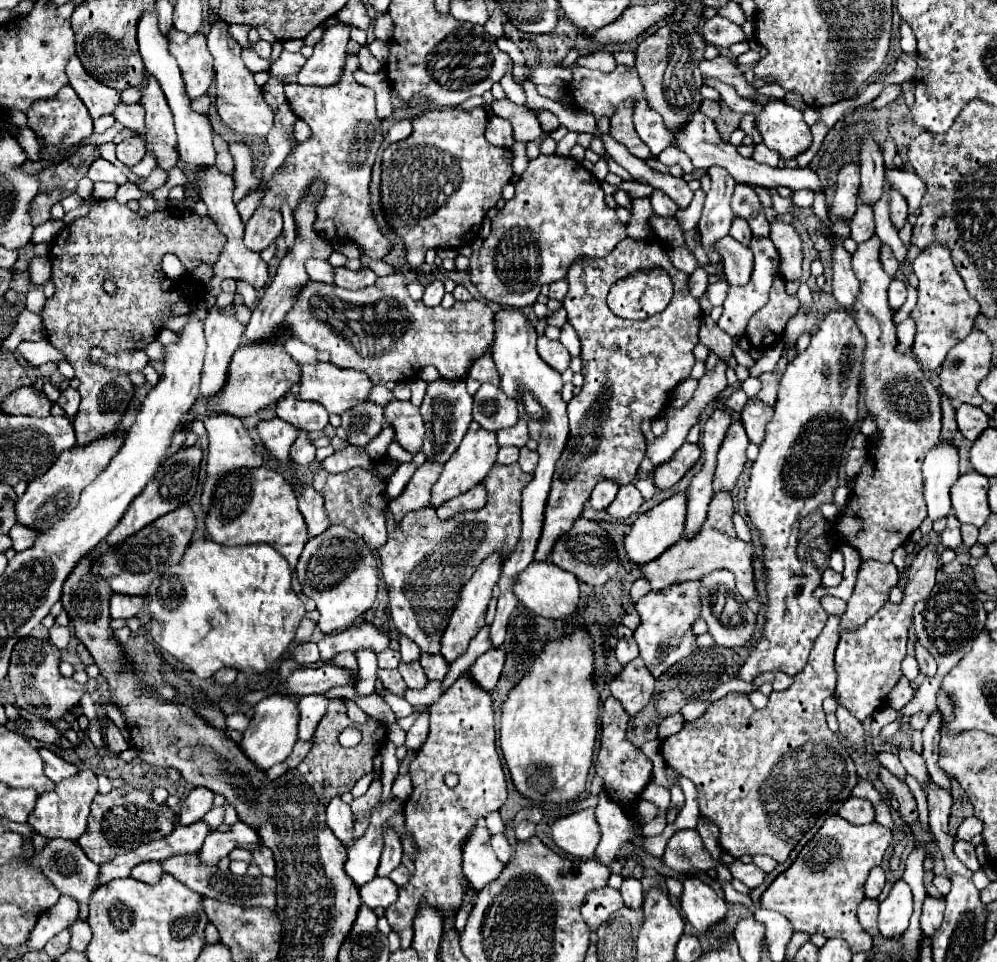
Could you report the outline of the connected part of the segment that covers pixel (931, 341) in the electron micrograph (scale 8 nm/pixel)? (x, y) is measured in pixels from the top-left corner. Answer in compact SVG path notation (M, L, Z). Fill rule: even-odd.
M930 244L928 248L924 248L912 262L912 270L918 276L918 302L910 312L910 318L914 318L916 322L914 354L924 370L936 370L942 366L948 350L954 344L958 344L962 338L966 338L968 332L974 330L974 320L980 314L980 306L968 294L964 280L960 278L956 266L952 264L948 246ZM932 248L944 248L944 264L948 264L948 268L940 268L940 264L932 264Z

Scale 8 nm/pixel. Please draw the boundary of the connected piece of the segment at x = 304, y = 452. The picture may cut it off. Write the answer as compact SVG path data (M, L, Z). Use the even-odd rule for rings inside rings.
M300 430L300 436L296 438L296 442L290 448L290 458L296 464L310 464L314 460L314 454L316 454L316 448L310 444L310 434Z

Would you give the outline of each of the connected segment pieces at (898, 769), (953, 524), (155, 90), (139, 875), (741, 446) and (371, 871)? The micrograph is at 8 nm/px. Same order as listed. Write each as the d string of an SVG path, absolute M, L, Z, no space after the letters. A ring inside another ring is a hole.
M880 752L880 754L878 754L878 760L880 760L890 772L894 772L896 776L900 776L900 778L906 776L904 766L900 764L900 760L898 760L898 756L896 756L894 752Z
M954 514L948 516L948 524L946 524L944 532L940 534L940 540L942 540L942 544L946 548L952 548L952 550L962 544L962 538L960 538L960 522L956 520Z
M148 76L148 86L144 88L144 96L140 104L146 110L146 150L154 154L156 168L164 170L166 174L176 166L178 162L178 150L176 150L176 132L174 132L174 120L172 112L168 108L168 102L164 98L164 92L160 84L154 80L154 76Z
M144 862L144 864L138 864L136 868L132 868L132 872L130 872L130 878L146 882L146 884L156 884L156 880L160 880L160 876L162 876L160 862Z
M736 420L724 438L724 444L718 452L718 464L714 470L714 492L732 492L744 464L746 464L746 446L750 444L744 426Z
M392 798L390 802L380 802L370 818L370 826L364 834L364 838L356 840L348 848L348 860L346 860L346 874L360 886L370 882L376 876L376 868L380 862L380 854L384 850L382 840L382 824L394 814L396 806L400 806L402 800Z

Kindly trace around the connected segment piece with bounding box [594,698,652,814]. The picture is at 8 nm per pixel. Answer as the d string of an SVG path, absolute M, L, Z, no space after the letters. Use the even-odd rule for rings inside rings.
M608 698L602 704L602 736L600 736L600 750L596 758L596 774L604 780L604 790L612 802L624 808L624 812L630 814L636 800L640 800L640 794L652 780L652 762L644 756L640 748L628 742L626 738L626 726L630 716L624 712L622 704L616 698Z

